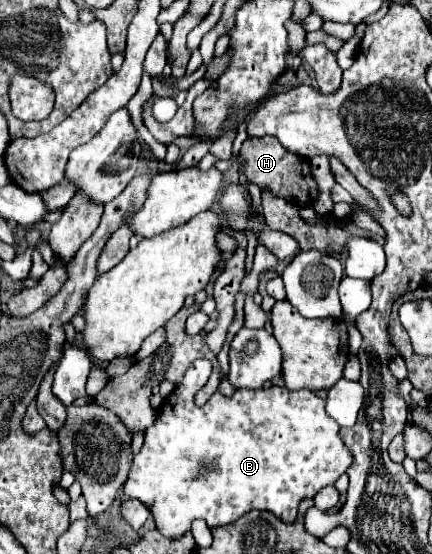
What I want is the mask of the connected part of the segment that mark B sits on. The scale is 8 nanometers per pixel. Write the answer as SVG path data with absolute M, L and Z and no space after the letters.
M194 360L186 374L184 374L184 380L174 388L174 392L162 400L162 406L158 408L158 414L156 414L156 420L154 424L146 430L146 440L144 440L144 446L142 450L134 456L134 462L132 462L132 468L130 468L130 474L128 474L128 480L124 484L124 496L126 498L136 498L140 500L144 506L148 506L152 518L154 518L154 526L156 530L166 536L166 538L180 538L182 534L186 534L190 530L190 524L198 518L202 518L210 528L216 528L216 526L226 526L234 520L238 520L242 514L250 512L250 510L268 510L272 512L274 516L278 516L282 522L290 524L296 520L296 514L298 514L298 504L300 500L304 498L314 498L314 494L318 490L322 490L324 486L330 486L334 484L344 472L346 468L352 464L352 454L348 452L348 448L344 446L342 438L338 436L338 430L340 426L330 420L330 416L326 414L324 410L324 400L320 396L316 396L314 392L310 390L298 390L298 392L290 392L288 388L280 388L280 386L270 386L270 388L262 388L262 390L236 390L232 396L224 396L220 392L214 392L208 402L204 406L196 406L194 404L194 396L196 392L208 382L208 376L212 372L212 364L208 360Z

